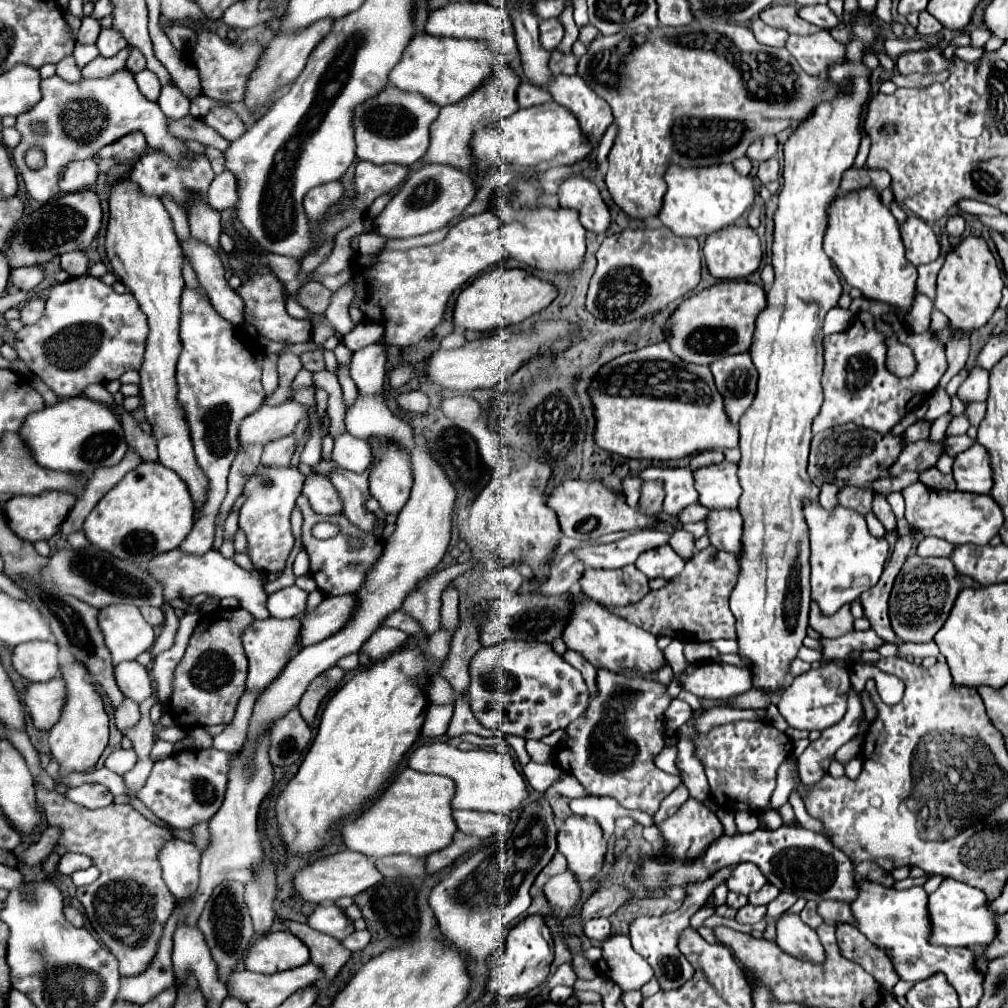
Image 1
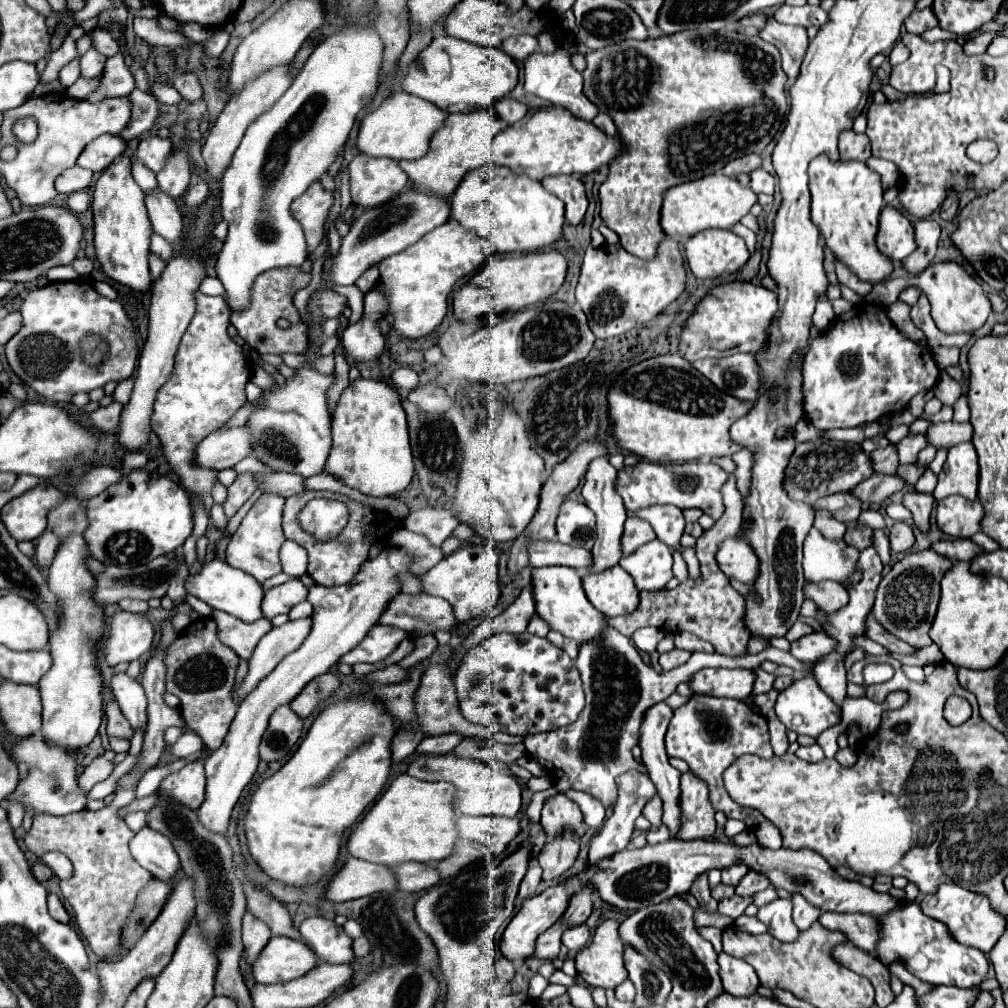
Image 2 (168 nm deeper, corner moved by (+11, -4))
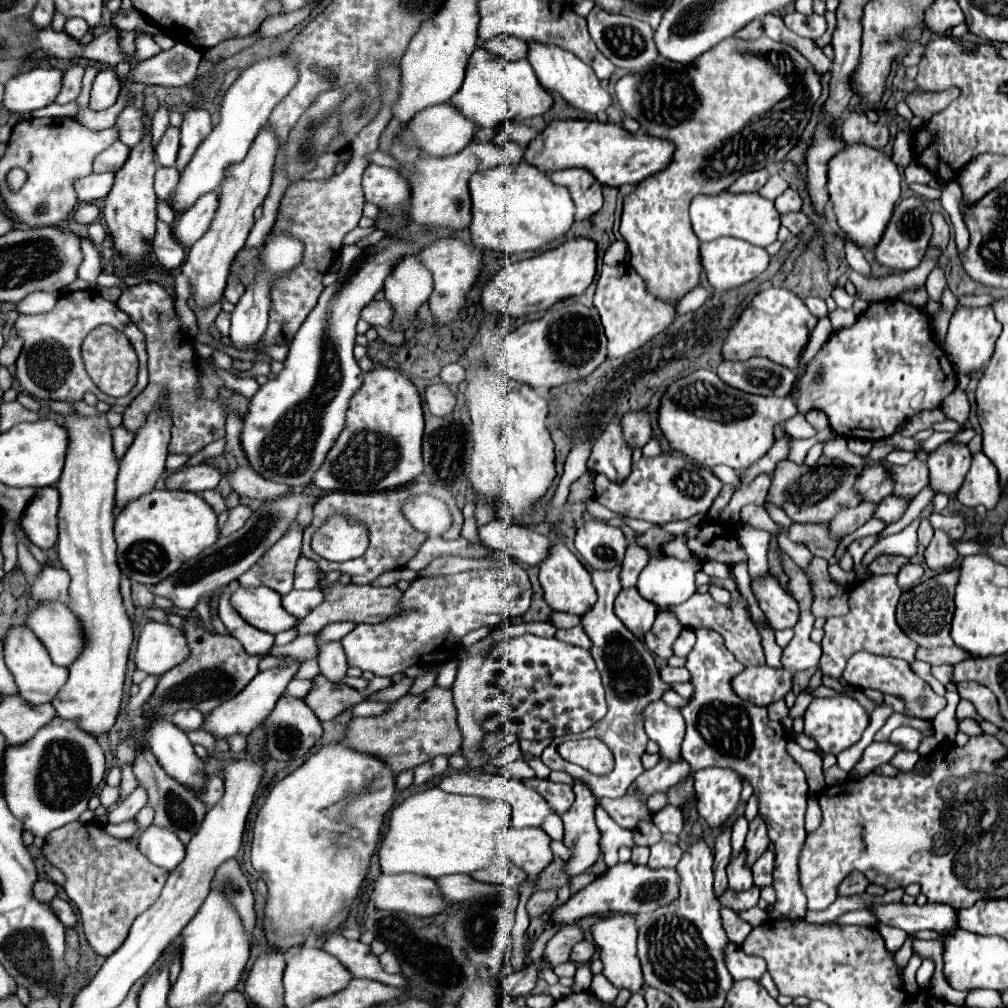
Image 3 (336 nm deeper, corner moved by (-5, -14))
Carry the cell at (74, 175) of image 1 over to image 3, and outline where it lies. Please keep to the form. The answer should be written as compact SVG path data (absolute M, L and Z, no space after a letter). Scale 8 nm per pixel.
M106 172L106 174L90 174L86 178L76 180L74 188L76 188L78 200L82 204L86 204L86 202L94 202L98 198L108 196L108 192L112 188L112 182L114 182L114 174L110 174L110 172Z

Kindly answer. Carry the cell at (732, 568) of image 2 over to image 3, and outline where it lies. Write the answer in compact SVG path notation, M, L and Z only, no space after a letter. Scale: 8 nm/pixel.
M770 572L764 574L764 580L752 580L750 586L758 606L774 630L794 628L800 616L798 604L792 596L788 596L788 592L784 592L784 588L780 588L780 584L776 584L776 580L772 580Z

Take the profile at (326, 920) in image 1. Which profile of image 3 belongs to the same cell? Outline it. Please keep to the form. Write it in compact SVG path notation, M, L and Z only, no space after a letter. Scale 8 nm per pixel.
M332 932L326 936L322 950L338 958L344 964L344 968L352 972L354 978L370 978L396 988L406 986L406 980L400 974L386 974L378 958L372 954L370 946L360 940L346 940L340 932Z

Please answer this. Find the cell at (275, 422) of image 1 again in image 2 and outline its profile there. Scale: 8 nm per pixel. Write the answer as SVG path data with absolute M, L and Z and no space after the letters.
M248 428L218 430L196 446L196 464L210 470L224 470L252 454Z

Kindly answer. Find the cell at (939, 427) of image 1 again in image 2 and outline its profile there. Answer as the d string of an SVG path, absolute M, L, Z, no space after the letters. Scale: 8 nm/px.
M916 434L916 436L906 436L896 444L896 452L898 452L898 460L900 464L914 464L918 452L926 448L926 436L924 434Z

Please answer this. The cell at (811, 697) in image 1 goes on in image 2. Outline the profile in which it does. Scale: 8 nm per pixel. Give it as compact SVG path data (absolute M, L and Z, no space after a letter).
M812 674L802 676L790 688L780 692L780 696L776 700L776 714L788 730L794 730L796 734L806 734L812 738L818 738L826 728L832 728L840 722L840 706L836 702L832 702L832 698L828 698L828 694L824 694L820 690L820 686L812 678Z

